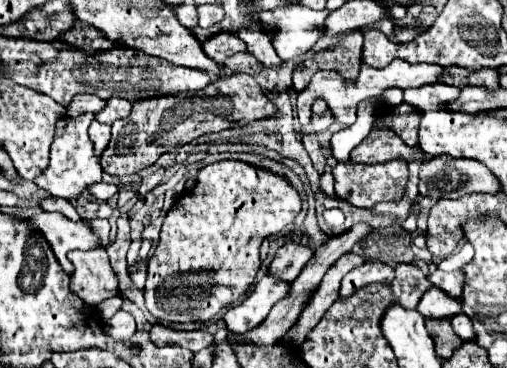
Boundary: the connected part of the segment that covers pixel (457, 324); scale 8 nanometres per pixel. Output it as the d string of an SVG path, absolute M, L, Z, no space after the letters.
M455 314L451 318L451 324L453 324L453 330L455 334L461 338L461 340L475 340L475 334L473 334L473 326L469 322L469 318L465 314Z

